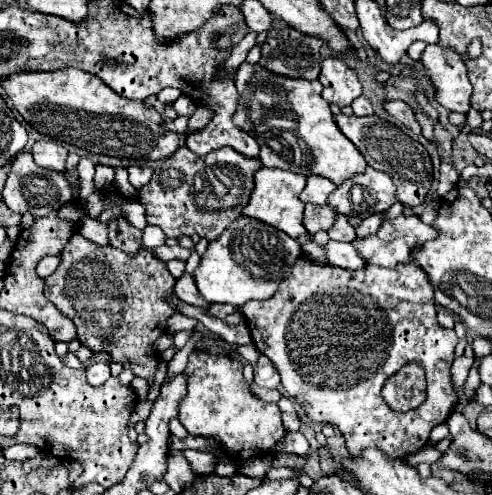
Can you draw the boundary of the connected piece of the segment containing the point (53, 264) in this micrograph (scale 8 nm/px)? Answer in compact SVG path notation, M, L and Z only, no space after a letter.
M54 255L54 257L44 257L40 263L38 263L38 267L36 267L36 273L40 275L40 277L48 277L56 267L58 267L58 261L60 261L60 255Z

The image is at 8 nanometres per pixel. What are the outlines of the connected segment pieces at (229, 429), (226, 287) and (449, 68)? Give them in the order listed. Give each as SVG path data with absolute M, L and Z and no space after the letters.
M192 351L186 375L186 397L178 405L178 419L190 435L216 439L234 461L268 453L286 433L276 403L266 403L250 393L242 375L242 361Z
M240 215L216 241L208 243L208 249L194 271L194 281L206 301L240 307L244 301L272 297L300 253L300 245L286 233L276 231L258 219Z
M426 45L422 53L424 75L434 87L434 99L448 111L468 113L472 85L466 77L462 55L452 49L440 49L440 45Z

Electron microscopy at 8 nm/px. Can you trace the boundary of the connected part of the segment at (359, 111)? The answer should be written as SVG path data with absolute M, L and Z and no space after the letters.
M360 95L358 99L354 99L350 107L352 107L352 111L356 115L372 115L372 105L370 105L370 101L364 95Z

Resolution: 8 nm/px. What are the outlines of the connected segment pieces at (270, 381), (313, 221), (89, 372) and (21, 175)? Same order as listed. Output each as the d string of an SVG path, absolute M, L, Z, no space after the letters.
M260 355L258 365L254 369L254 383L266 389L278 389L280 387L280 375L278 375L276 367L272 365L272 361L264 355Z
M306 205L302 225L306 227L306 231L310 235L314 235L316 231L328 231L332 227L332 223L334 223L334 217L336 217L336 211L332 207L328 207L328 205L324 205L324 207Z
M94 363L92 367L86 369L86 377L90 385L104 385L106 379L110 377L110 365L106 363Z
M20 153L14 157L12 167L8 171L6 177L6 185L2 189L2 199L4 203L14 211L14 213L26 213L30 211L34 217L44 217L54 209L60 209L62 205L70 203L72 199L78 201L80 199L80 185L74 187L66 177L66 173L58 173L58 171L50 171L50 169L42 169L32 161L32 153Z

